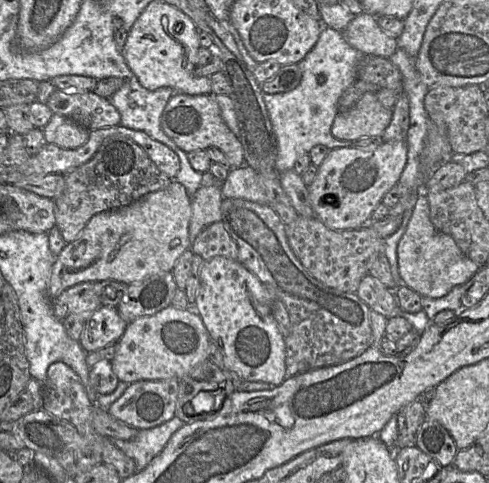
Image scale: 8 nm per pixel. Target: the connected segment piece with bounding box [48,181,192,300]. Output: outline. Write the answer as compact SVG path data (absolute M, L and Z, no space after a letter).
M173 181L167 188L148 193L140 199L129 204L128 206L94 215L86 224L84 229L81 231L77 239L71 243L68 243L60 252L60 254L56 257L56 260L52 266L52 272L48 287L48 293L51 299L56 300L64 290L82 282L99 282L105 280L115 280L126 283L129 286L132 283L139 282L145 279L146 277L154 274L158 274L161 272L172 272L172 269L179 256L184 251L191 249L191 240L189 238L188 233L190 218L192 214L191 202L192 197L190 197L187 194L185 187L180 183Z

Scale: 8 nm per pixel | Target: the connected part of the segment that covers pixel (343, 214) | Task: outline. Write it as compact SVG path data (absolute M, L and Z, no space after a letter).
M406 141L383 142L374 150L356 147L332 149L308 187L316 217L336 231L355 230L369 223L385 194L395 186L407 162Z

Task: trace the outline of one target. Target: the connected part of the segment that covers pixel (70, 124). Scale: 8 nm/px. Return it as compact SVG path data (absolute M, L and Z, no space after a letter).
M53 114L42 130L48 144L64 149L79 148L87 142L90 134L85 127L59 114Z

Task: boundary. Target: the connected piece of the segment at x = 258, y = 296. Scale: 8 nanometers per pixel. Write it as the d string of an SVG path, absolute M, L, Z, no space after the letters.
M215 256L205 260L192 309L200 316L210 340L223 355L228 371L242 380L280 385L287 378L285 340L272 315L263 283L238 260Z

